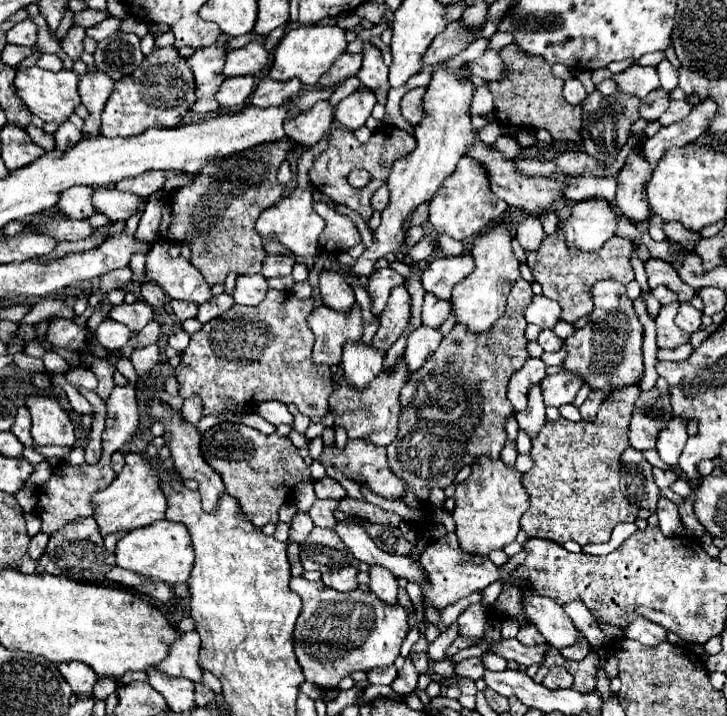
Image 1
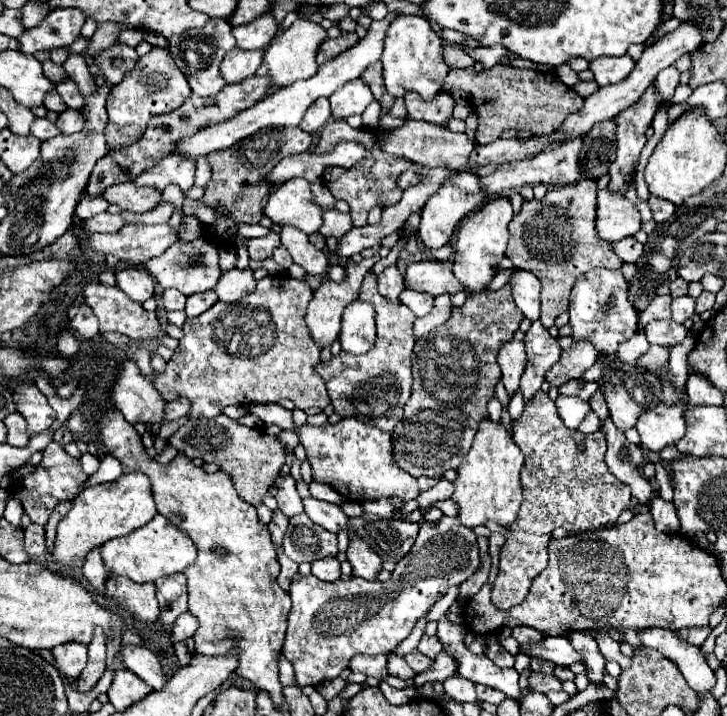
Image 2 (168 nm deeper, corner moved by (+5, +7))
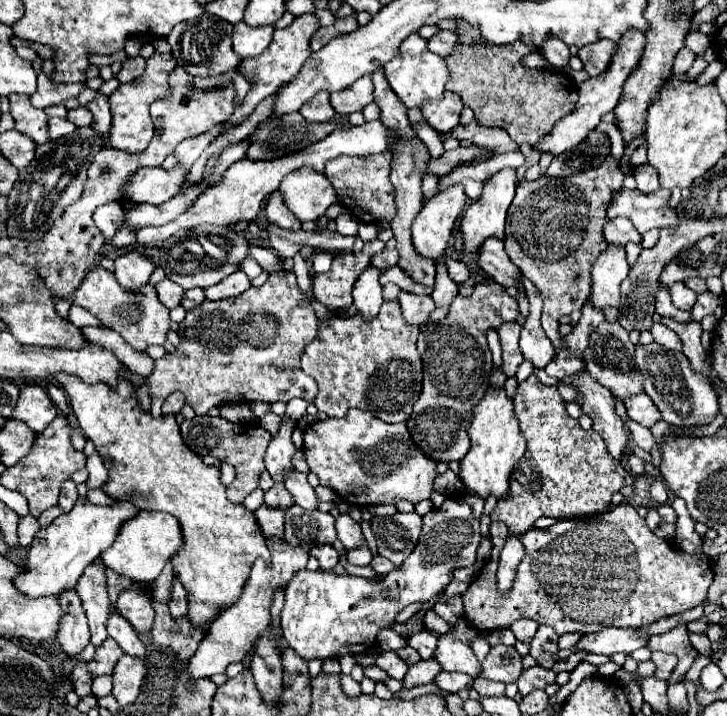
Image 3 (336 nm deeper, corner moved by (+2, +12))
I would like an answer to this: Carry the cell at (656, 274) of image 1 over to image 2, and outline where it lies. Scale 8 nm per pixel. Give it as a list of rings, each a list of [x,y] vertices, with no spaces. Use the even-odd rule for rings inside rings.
[[[620,239],[614,243],[614,251],[626,263],[636,263],[638,257],[642,257],[642,243],[636,239]]]

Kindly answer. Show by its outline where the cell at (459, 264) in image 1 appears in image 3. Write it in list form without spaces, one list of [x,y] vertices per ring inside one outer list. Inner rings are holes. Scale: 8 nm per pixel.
[[[393,266],[393,268],[389,268],[389,270],[385,270],[383,274],[381,274],[381,284],[387,284],[387,282],[393,282],[393,284],[397,284],[401,290],[405,290],[405,292],[413,292],[413,294],[431,294],[431,288],[427,288],[427,286],[423,286],[423,284],[417,284],[415,280],[411,280],[401,268],[397,268],[397,266]]]

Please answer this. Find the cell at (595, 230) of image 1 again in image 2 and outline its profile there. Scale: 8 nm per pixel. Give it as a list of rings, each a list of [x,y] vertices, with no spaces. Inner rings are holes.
[[[598,191],[596,233],[606,241],[618,241],[640,229],[640,213],[632,201],[610,191]]]

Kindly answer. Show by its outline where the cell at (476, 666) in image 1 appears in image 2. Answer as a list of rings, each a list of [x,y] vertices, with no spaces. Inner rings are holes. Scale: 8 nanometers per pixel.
[[[446,649],[434,659],[434,665],[428,669],[428,671],[424,671],[424,673],[418,673],[416,677],[414,677],[414,681],[416,681],[416,685],[424,685],[424,683],[428,683],[428,681],[444,681],[444,679],[448,679],[448,677],[452,677],[452,675],[458,675],[458,661],[454,661],[452,657],[450,657],[450,653],[446,653]]]

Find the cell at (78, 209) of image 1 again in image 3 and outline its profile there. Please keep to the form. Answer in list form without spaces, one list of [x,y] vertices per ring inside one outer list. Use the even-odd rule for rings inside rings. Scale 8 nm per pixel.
[[[109,202],[105,206],[99,206],[93,214],[93,220],[97,224],[97,228],[103,232],[105,240],[109,242],[115,232],[121,228],[121,220],[125,220],[125,212],[121,208],[121,204],[117,202]]]

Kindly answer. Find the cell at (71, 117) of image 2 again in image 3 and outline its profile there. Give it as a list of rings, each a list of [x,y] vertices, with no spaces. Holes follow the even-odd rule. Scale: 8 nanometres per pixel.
[[[73,108],[69,110],[67,114],[67,120],[73,122],[75,126],[91,126],[91,120],[93,120],[93,114],[87,110],[87,108]]]

